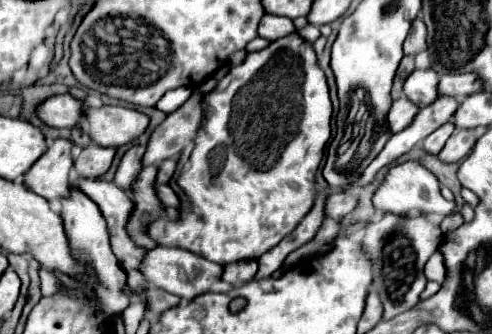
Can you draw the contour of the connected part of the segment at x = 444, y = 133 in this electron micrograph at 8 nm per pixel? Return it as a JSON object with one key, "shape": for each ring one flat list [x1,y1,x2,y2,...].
{"shape":[[451,122,443,124,441,128,437,128,437,132,431,132,431,134,421,142,421,148,423,148,427,154,437,154,437,152,443,148,445,140,451,136,451,132,453,132,453,124,451,124]]}

